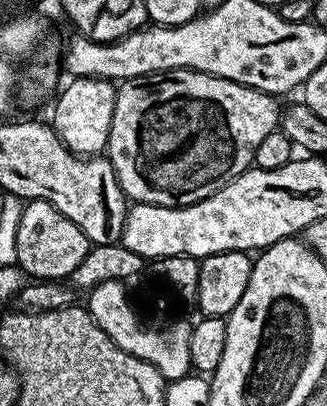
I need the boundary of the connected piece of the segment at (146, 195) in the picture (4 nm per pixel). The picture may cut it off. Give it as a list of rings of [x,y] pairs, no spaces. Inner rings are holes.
[[[160,71],[157,75],[144,75],[138,79],[126,79],[116,84],[117,96],[115,97],[115,111],[111,113],[111,129],[109,130],[109,146],[107,158],[115,169],[115,177],[123,189],[126,200],[133,203],[150,203],[160,207],[186,207],[195,205],[207,197],[211,197],[219,189],[223,189],[235,177],[239,177],[244,171],[250,170],[255,149],[267,138],[267,133],[278,130],[281,122],[282,104],[274,96],[259,89],[251,89],[239,85],[235,81],[227,81],[223,77],[189,77],[185,79],[185,71]]]

